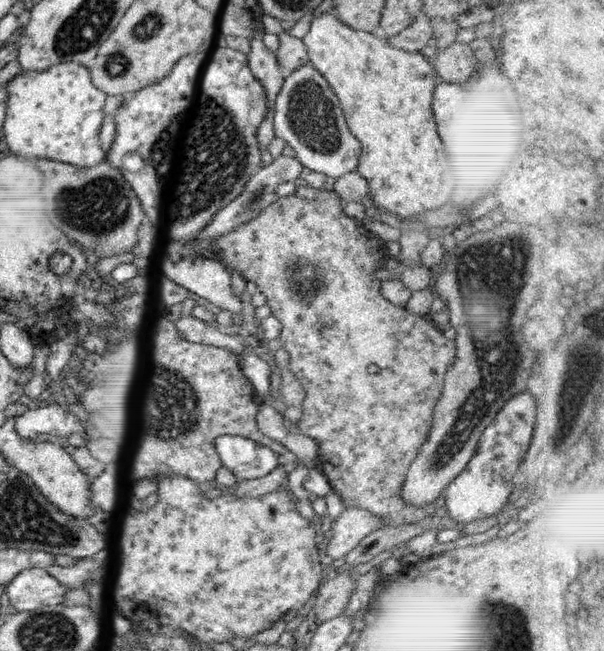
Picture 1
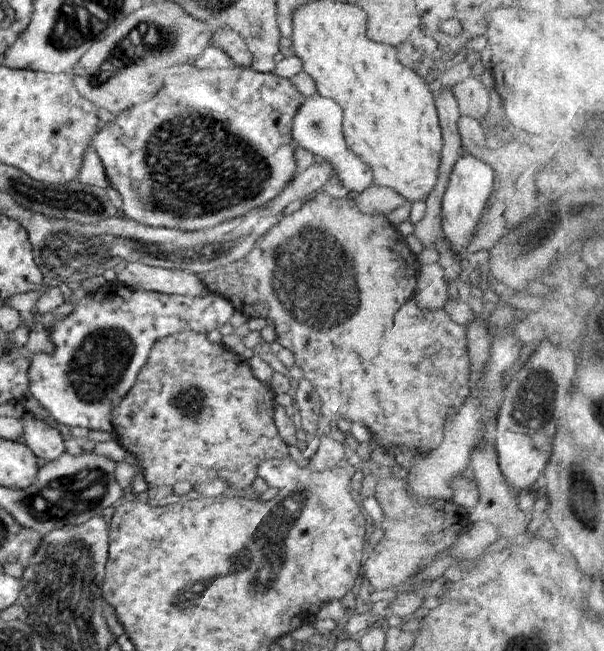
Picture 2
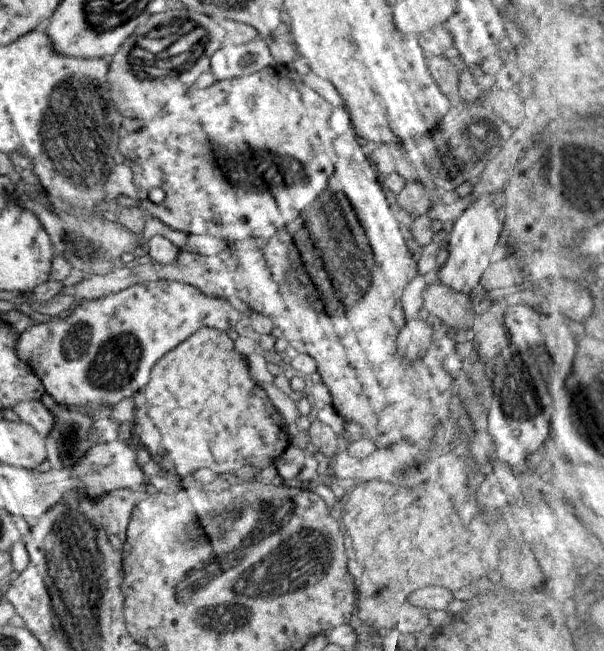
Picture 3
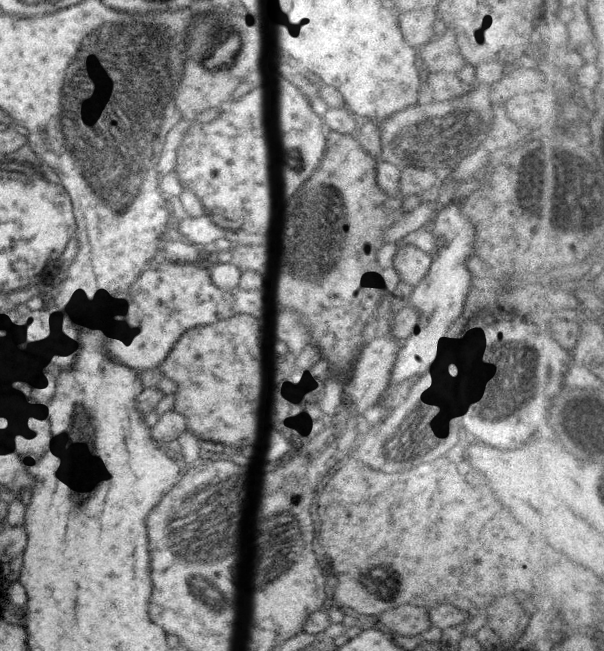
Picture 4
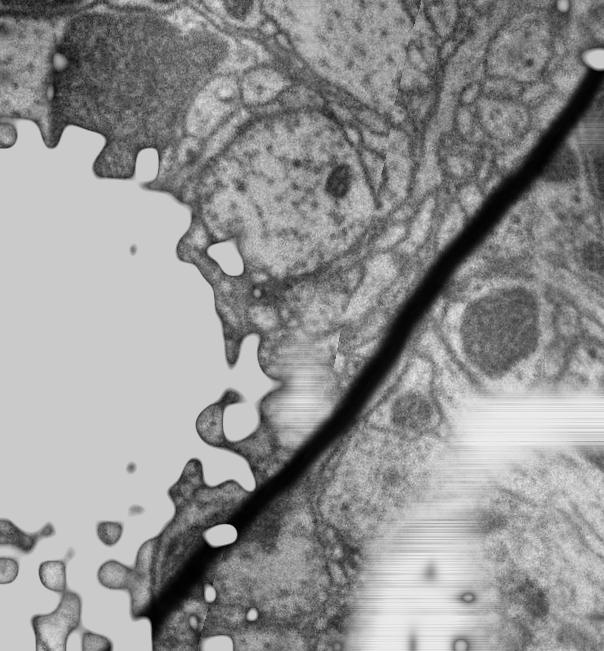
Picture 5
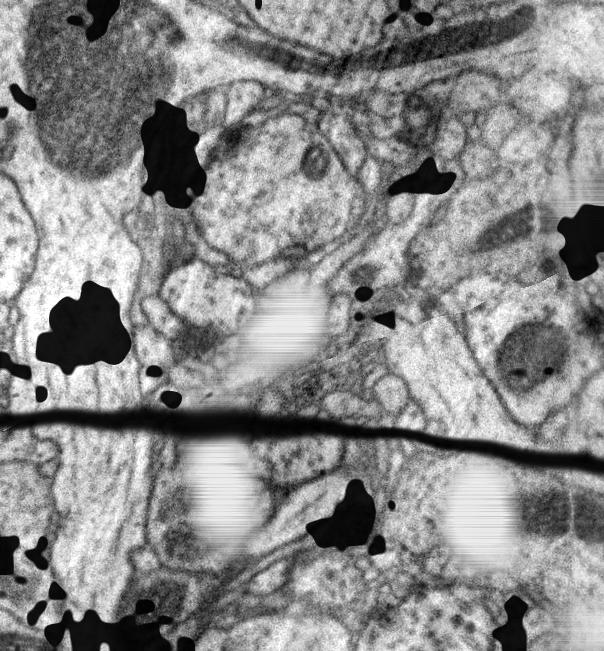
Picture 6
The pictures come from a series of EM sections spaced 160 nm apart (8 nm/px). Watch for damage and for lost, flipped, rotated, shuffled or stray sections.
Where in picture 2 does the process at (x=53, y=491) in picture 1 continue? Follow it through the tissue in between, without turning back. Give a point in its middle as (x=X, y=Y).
(x=11, y=465)

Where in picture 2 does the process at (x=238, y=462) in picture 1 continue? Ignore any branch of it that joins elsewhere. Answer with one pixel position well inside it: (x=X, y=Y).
(x=280, y=474)

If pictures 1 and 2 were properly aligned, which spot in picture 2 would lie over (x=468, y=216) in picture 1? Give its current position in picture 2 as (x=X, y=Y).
(x=466, y=233)

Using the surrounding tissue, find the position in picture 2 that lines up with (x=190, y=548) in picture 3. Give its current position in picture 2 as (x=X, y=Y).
(x=183, y=550)

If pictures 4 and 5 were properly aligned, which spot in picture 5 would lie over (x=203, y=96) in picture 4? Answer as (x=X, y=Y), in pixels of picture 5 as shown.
(x=185, y=119)

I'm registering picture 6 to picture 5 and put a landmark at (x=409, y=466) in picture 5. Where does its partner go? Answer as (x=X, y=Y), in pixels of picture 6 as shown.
(x=442, y=474)

